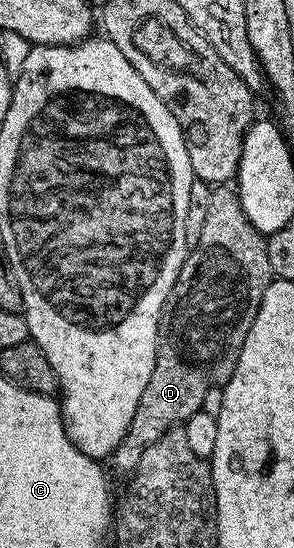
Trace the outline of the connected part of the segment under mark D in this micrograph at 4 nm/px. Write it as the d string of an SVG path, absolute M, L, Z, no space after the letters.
M225 186L214 187L209 194L207 219L203 221L199 242L186 255L175 278L175 286L161 311L161 321L157 324L155 370L151 370L151 378L143 390L143 398L139 398L139 407L135 410L135 418L131 418L131 426L123 442L119 442L111 457L111 463L119 471L132 473L143 450L147 450L151 442L159 442L163 434L184 425L191 414L202 411L206 407L205 399L209 391L212 388L220 389L228 382L239 362L243 338L247 338L247 330L251 330L251 322L255 322L255 314L272 279L274 274L267 258L266 237L257 232L251 222L247 222L247 214L243 214L243 206L237 200L236 191Z

